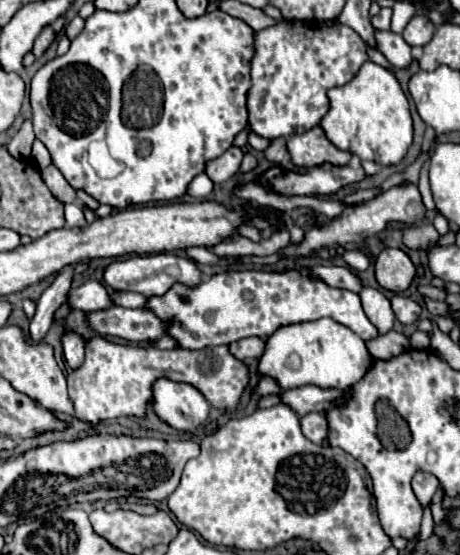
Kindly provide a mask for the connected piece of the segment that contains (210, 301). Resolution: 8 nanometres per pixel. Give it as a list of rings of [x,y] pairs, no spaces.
[[[309,267],[283,271],[223,271],[197,285],[173,285],[165,297],[147,297],[145,309],[155,313],[165,325],[167,335],[179,349],[203,349],[209,345],[229,345],[245,337],[269,337],[281,325],[331,317],[349,327],[361,339],[377,337],[377,327],[367,319],[357,293],[337,289],[311,275]]]

